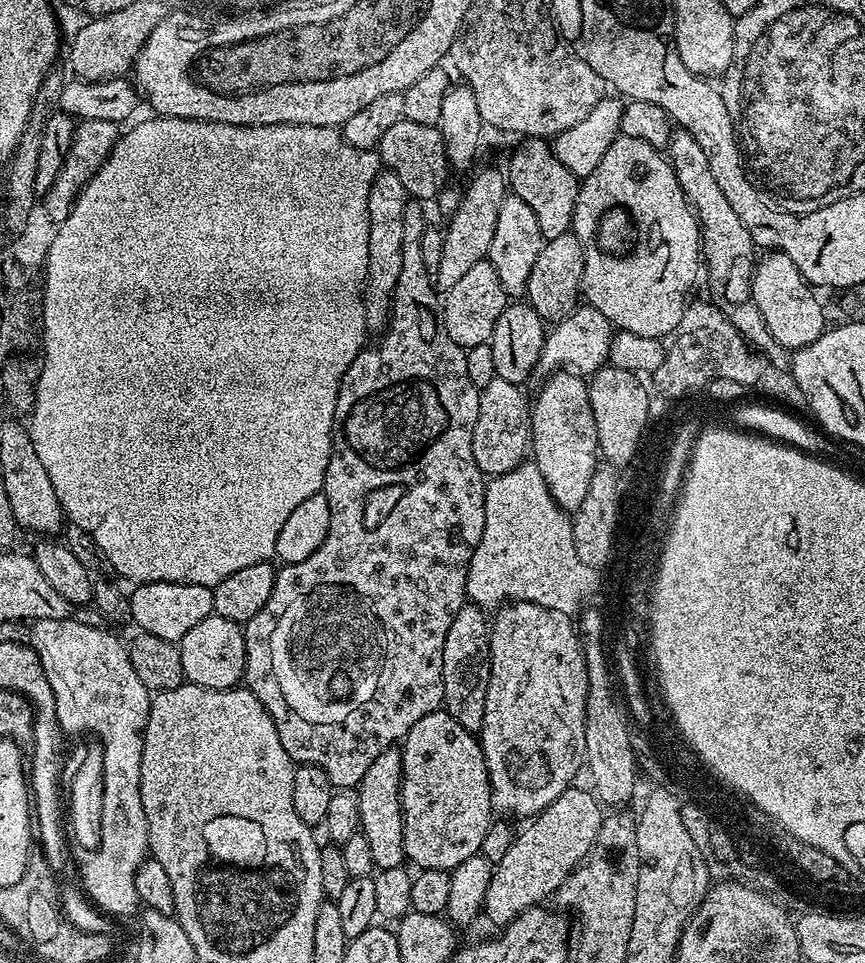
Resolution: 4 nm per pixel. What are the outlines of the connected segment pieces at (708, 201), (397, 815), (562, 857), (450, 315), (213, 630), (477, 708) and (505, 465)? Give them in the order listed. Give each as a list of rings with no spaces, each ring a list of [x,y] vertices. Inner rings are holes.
[[[675,129],[668,147],[668,157],[700,225],[701,255],[706,276],[708,272],[708,288],[713,302],[719,306],[725,317],[732,320],[739,320],[740,317],[753,319],[755,309],[751,307],[751,291],[756,245],[752,235],[723,196],[714,174],[711,173],[710,162],[693,135],[684,129]]]
[[[388,748],[374,762],[370,762],[370,770],[362,774],[358,785],[358,798],[362,801],[360,831],[366,842],[370,842],[370,851],[377,869],[398,868],[405,863],[404,854],[404,815],[400,812],[400,783],[402,774],[401,749]]]
[[[568,788],[539,816],[525,823],[528,825],[521,832],[515,833],[512,845],[502,854],[502,862],[494,865],[490,886],[484,895],[482,912],[485,917],[488,915],[490,923],[509,924],[527,908],[543,905],[547,901],[544,899],[555,897],[569,874],[587,860],[605,813],[599,799],[585,788]]]
[[[486,258],[479,260],[455,286],[450,286],[443,293],[442,319],[446,334],[450,334],[456,345],[465,350],[487,344],[491,341],[494,326],[498,326],[498,318],[508,303],[510,297],[504,292],[498,270],[494,270],[494,266]]]
[[[215,614],[202,618],[202,622],[198,622],[198,626],[190,630],[190,634],[178,641],[178,647],[182,654],[182,670],[187,683],[214,690],[226,690],[237,687],[245,679],[248,651],[244,630],[230,618]]]
[[[465,602],[454,614],[454,622],[450,622],[450,631],[446,633],[446,642],[442,650],[442,682],[444,683],[443,711],[452,715],[454,722],[462,726],[467,732],[479,733],[482,726],[482,714],[486,714],[486,686],[490,686],[490,658],[491,658],[491,627],[485,609],[473,602]]]
[[[495,376],[490,386],[480,389],[478,402],[478,422],[474,422],[474,462],[478,462],[478,470],[482,470],[485,478],[509,474],[524,463],[530,452],[532,439],[532,406],[529,397],[524,397],[525,389],[514,382],[506,382],[500,376]]]

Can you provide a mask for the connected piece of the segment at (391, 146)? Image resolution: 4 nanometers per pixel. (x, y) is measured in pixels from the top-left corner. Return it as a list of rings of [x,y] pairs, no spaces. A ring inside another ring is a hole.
[[[399,120],[386,130],[376,148],[381,163],[389,171],[398,174],[402,186],[406,187],[409,197],[413,199],[421,202],[428,202],[430,198],[435,199],[449,183],[448,154],[439,127],[435,125]]]

